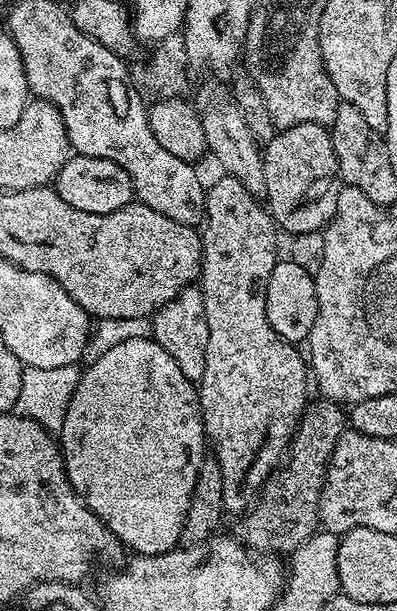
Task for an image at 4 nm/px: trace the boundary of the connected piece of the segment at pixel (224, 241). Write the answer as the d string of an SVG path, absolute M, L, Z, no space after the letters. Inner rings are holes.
M224 174L221 180L216 180L213 184L209 183L204 197L204 219L202 221L202 231L200 232L200 245L202 254L200 255L200 274L198 277L198 287L204 295L204 305L206 306L206 326L208 327L208 341L206 342L206 374L198 382L200 393L200 413L204 415L204 434L205 437L216 447L214 458L222 470L222 502L224 503L225 513L243 514L252 507L257 499L258 493L268 483L273 472L281 467L285 459L288 446L292 442L292 435L296 432L296 424L300 420L300 415L304 412L309 403L308 384L310 388L310 368L306 363L305 357L300 354L297 345L283 340L277 332L270 326L266 318L266 286L270 282L270 274L274 270L278 253L276 253L276 236L278 229L275 220L272 219L271 212L256 197L238 182L238 178Z

